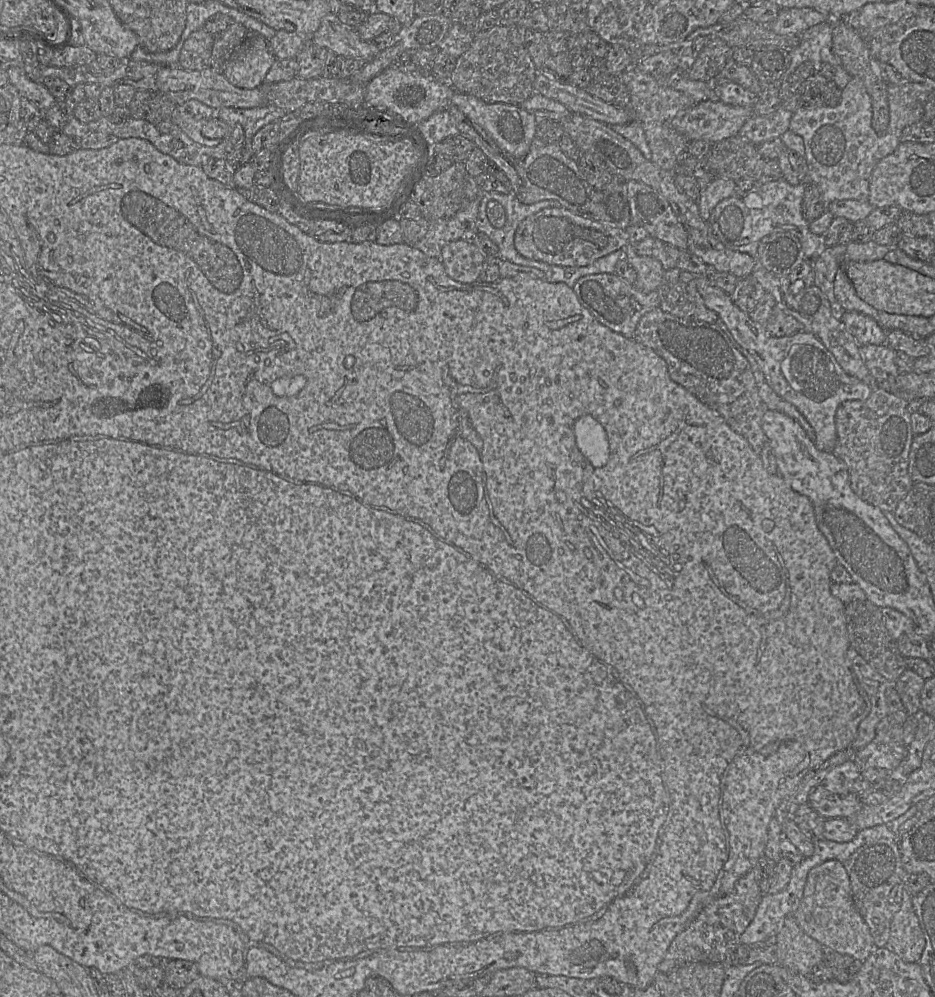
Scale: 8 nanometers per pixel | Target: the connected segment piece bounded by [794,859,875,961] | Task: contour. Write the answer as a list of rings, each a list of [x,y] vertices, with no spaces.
[[[827,860],[809,871],[794,918],[803,932],[826,950],[865,961],[875,948],[869,927],[853,902],[849,875],[838,860]]]

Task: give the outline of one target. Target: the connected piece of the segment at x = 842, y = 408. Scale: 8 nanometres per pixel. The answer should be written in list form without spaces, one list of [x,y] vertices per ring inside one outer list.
[[[873,389],[865,401],[844,401],[837,409],[835,420],[837,442],[832,453],[847,465],[852,490],[864,501],[895,515],[899,502],[915,483],[909,473],[909,454],[915,436],[911,426],[911,403],[883,389]]]

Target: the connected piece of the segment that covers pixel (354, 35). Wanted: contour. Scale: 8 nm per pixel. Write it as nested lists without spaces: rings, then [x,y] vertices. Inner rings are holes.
[[[335,13],[323,17],[318,30],[309,39],[344,58],[369,62],[380,52],[373,42],[362,40],[356,28],[343,24]]]

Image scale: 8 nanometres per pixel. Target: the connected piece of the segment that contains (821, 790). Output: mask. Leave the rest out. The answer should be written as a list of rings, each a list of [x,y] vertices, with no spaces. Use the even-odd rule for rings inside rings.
[[[821,784],[810,792],[808,804],[825,819],[848,819],[862,809],[857,795],[851,793],[845,796],[834,794]]]

